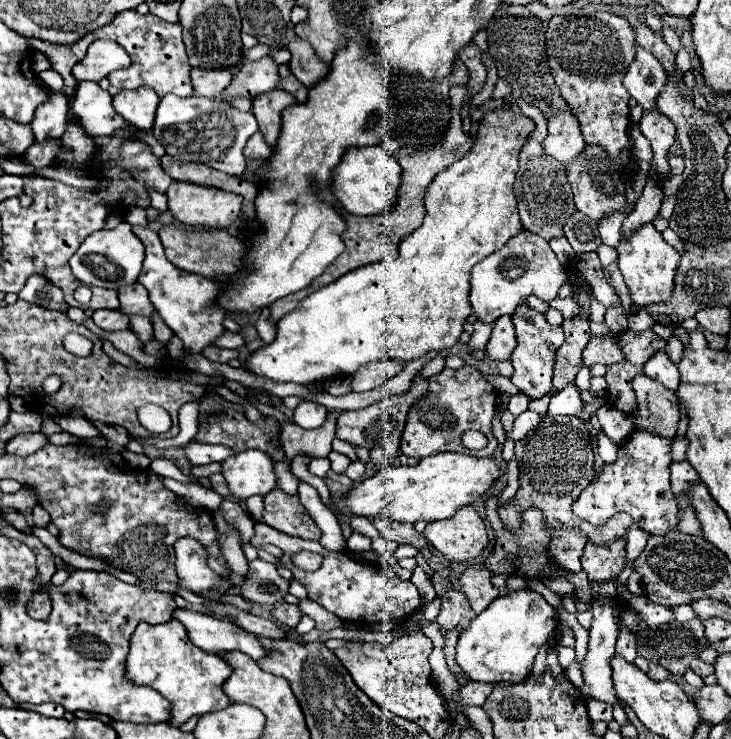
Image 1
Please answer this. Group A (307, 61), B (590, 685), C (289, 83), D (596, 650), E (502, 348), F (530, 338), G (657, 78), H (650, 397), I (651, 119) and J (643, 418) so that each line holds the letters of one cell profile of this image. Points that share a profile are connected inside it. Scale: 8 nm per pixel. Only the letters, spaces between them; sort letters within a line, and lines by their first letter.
A
B D
C
E
F
G
H J
I

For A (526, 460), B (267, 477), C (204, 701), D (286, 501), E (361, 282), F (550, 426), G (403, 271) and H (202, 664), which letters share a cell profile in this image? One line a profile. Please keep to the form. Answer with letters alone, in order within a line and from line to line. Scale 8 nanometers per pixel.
A F
B
C H
D
E G

